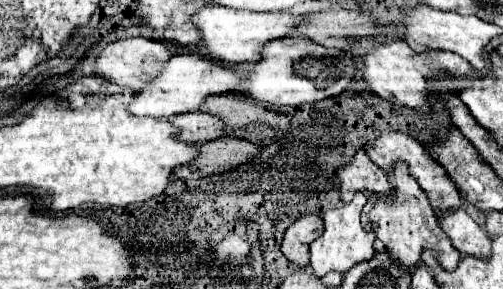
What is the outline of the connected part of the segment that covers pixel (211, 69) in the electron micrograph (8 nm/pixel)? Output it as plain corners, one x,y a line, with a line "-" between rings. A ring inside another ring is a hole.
173,55
167,63
163,63
161,71
147,83
147,87
133,95
133,101
129,103
127,111
131,111
131,115
137,117
155,119
167,119
171,115
187,111
199,111
207,95
235,91
237,83
239,75
235,71
223,69
201,55

